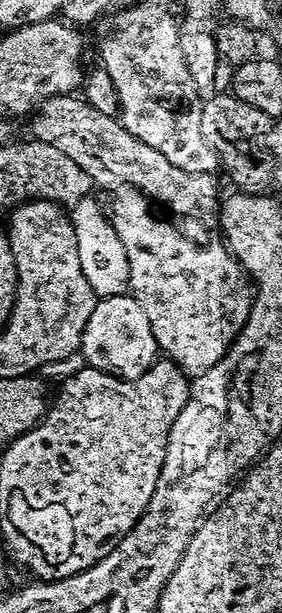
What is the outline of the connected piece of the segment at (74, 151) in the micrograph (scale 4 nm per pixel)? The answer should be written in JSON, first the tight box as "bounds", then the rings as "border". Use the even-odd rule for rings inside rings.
{"bounds":[28,94,220,219],"border":[[[77,94],[53,95],[51,99],[45,99],[42,106],[29,116],[28,122],[35,140],[54,145],[67,157],[72,157],[76,165],[88,173],[95,188],[132,185],[148,200],[155,204],[163,203],[170,207],[172,214],[183,215],[186,219],[202,219],[205,215],[213,216],[219,210],[220,194],[213,174],[176,169],[164,153],[156,153],[152,145],[144,145],[140,137],[132,137],[132,133],[128,133],[115,116],[92,109],[92,105]]]}

